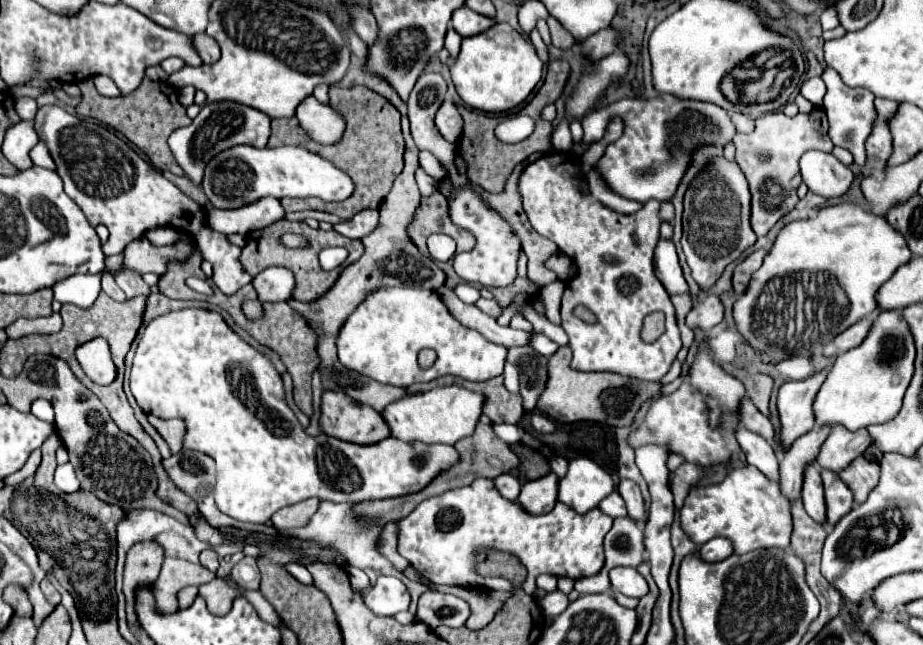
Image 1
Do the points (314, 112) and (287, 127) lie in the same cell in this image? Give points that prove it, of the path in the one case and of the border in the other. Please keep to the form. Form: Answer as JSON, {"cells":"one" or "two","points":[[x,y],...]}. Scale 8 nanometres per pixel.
{"cells":"two","points":[[294,117],[298,118],[298,123],[301,125],[301,128],[304,128],[311,135],[311,138],[318,142]]}

